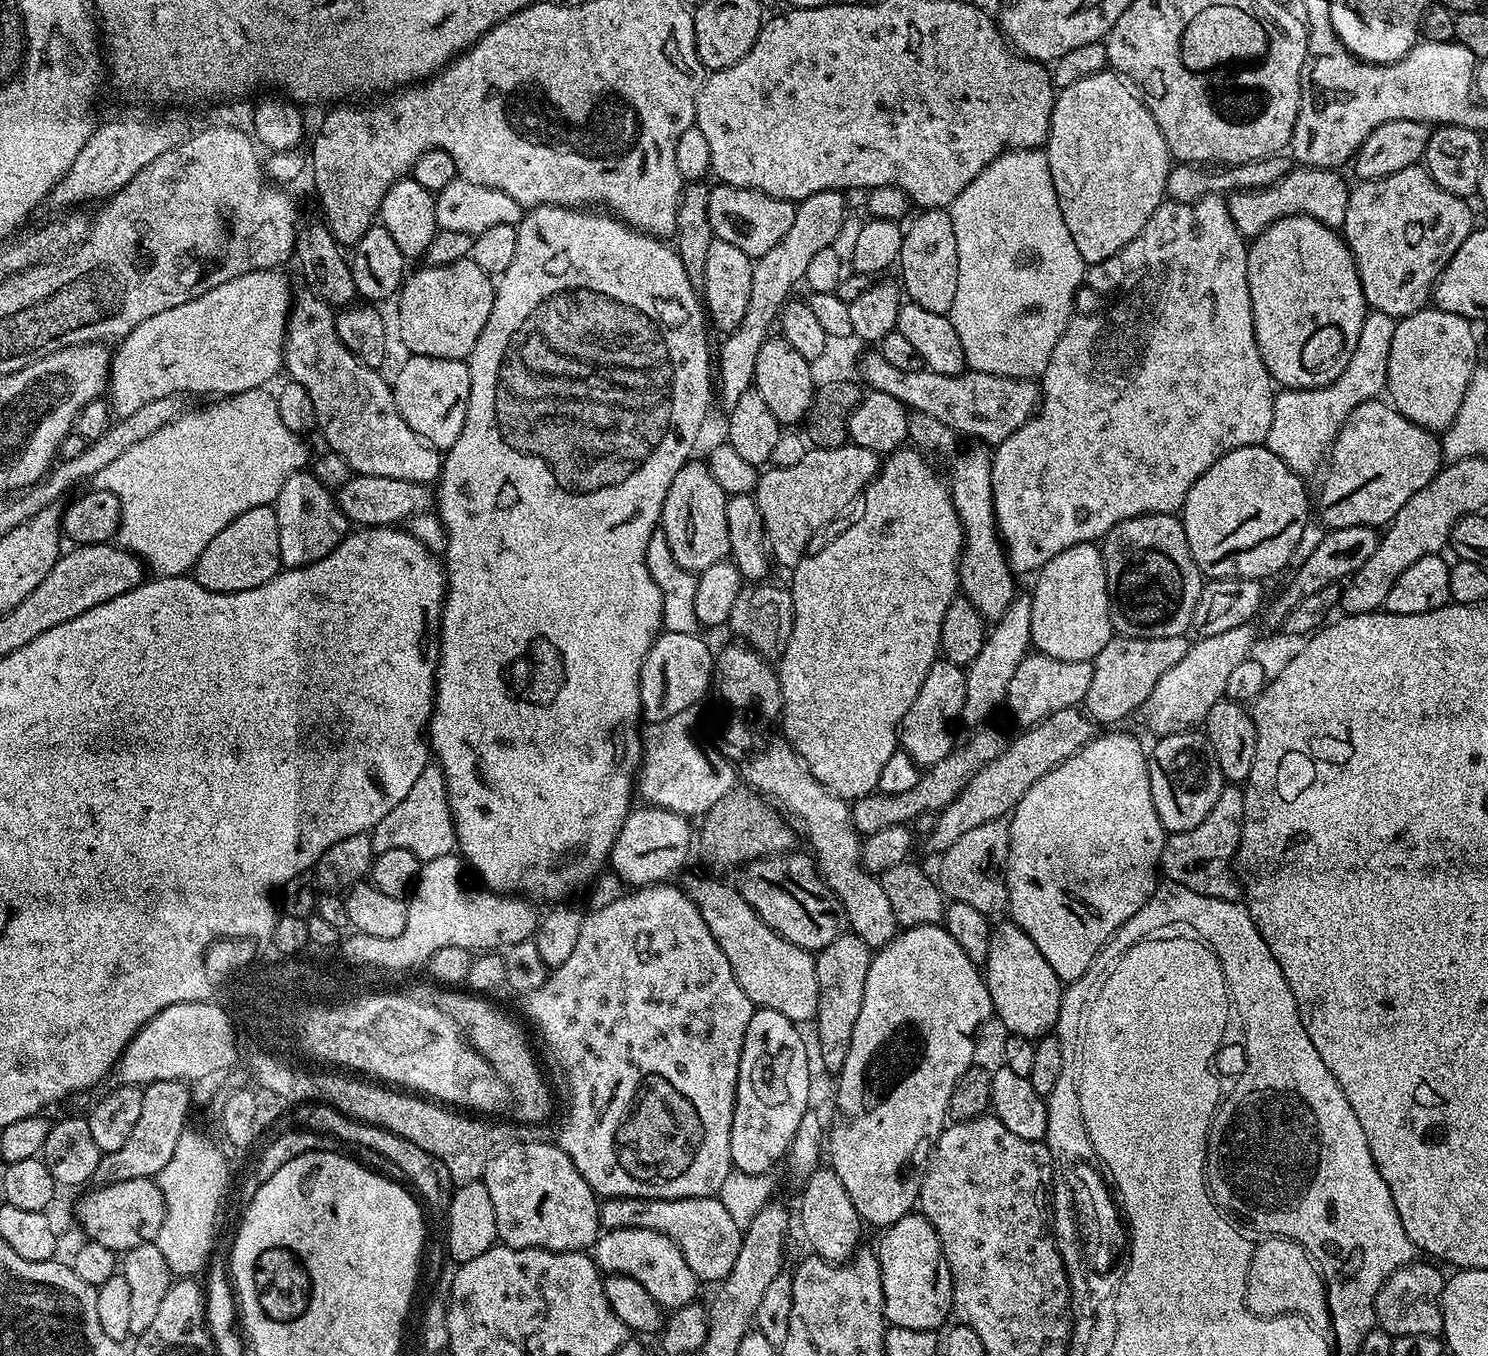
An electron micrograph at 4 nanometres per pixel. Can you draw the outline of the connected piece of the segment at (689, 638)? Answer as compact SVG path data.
M661 631L646 654L640 675L640 711L648 724L661 724L663 720L682 714L682 710L696 708L699 700L714 684L714 652L708 649L703 635L674 634Z

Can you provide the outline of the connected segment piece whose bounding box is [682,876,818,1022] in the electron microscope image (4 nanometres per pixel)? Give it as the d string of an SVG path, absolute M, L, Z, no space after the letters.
M688 876L682 881L682 887L684 893L694 902L694 906L698 908L698 914L702 914L702 922L706 922L707 928L710 929L710 934L714 934L714 942L718 942L718 946L722 946L722 954L726 954L726 962L730 962L730 970L734 970L734 978L738 978L738 986L742 986L742 990L746 990L746 998L752 1000L753 1005L761 1008L769 1008L770 1010L778 1010L778 1014L786 1014L786 1018L797 1022L815 1021L816 1011L818 1010L818 978L816 977L816 958L811 951L802 949L795 945L794 942L790 942L786 937L782 937L770 925L758 916L754 909L747 904L747 902L741 896L741 893L731 888L728 884L723 884L720 880L707 880L704 876Z

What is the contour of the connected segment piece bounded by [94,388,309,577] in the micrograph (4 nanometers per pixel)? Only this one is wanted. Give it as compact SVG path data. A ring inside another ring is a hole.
M255 388L254 390L244 391L242 394L213 399L208 402L205 408L196 408L193 412L192 409L186 410L177 420L162 426L160 430L154 430L154 434L150 434L150 437L152 437L152 440L156 440L156 460L160 460L160 464L164 464L164 468L172 468L172 472L164 472L164 484L180 484L180 492L192 492L192 504L196 504L196 508L192 508L192 512L176 512L176 508L188 508L188 504L184 504L184 500L164 500L164 492L160 492L160 472L152 472L152 468L140 468L140 464L136 464L136 460L140 460L140 452L148 452L148 448L130 446L132 452L119 455L118 458L114 458L114 462L110 462L110 466L98 470L98 474L94 478L94 484L95 487L114 494L120 503L120 525L114 537L115 543L143 561L149 569L152 567L156 571L153 573L157 577L182 576L191 573L195 569L202 550L206 550L206 546L210 546L210 538L214 538L214 534L218 534L218 530L222 530L234 518L238 518L238 514L246 514L246 509L236 508L236 476L232 476L232 472L236 472L236 468L248 468L248 510L254 510L254 506L272 504L278 490L282 490L282 482L286 482L286 478L290 478L290 474L305 471L309 467L307 446L299 440L301 437L297 433L286 429L286 426L281 424L281 415L278 414L276 397L271 391L268 393L268 390L264 388Z

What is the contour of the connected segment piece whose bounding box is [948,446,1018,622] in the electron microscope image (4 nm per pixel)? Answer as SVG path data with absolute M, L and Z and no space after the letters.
M972 446L968 456L958 457L948 473L952 505L964 527L964 548L960 552L959 591L984 615L985 621L995 622L1018 595L1017 577L1008 564L1008 554L996 531L992 490L991 453L982 446Z

